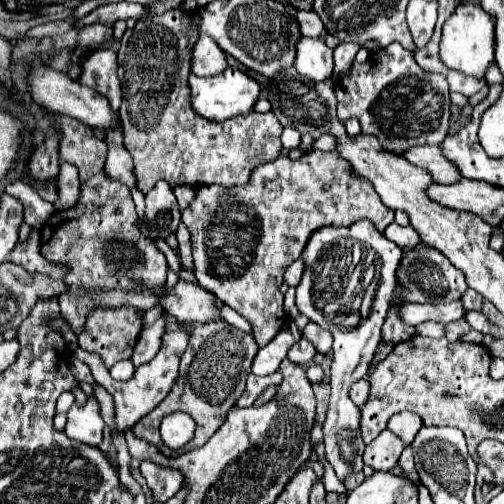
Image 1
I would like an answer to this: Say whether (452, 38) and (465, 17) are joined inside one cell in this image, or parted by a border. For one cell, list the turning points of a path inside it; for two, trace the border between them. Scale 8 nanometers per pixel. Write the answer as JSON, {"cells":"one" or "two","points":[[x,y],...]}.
{"cells":"one","points":[[461,29]]}

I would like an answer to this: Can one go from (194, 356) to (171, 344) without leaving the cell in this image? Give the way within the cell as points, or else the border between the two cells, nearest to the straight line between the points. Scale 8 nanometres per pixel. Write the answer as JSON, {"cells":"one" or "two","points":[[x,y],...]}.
{"cells":"two","points":[[162,401],[167,397],[173,384],[177,381],[180,372],[181,356],[184,355],[185,350],[189,347],[192,333],[188,323]]}

